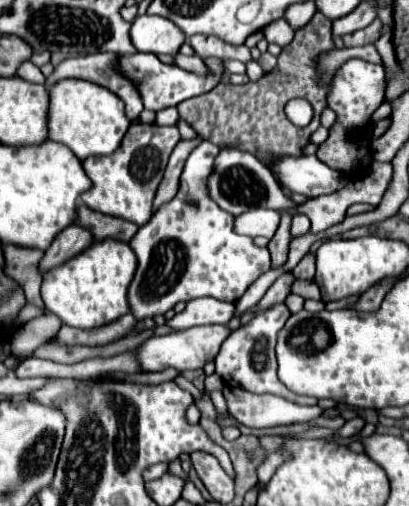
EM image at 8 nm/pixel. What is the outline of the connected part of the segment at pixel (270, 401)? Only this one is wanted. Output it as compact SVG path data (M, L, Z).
M227 387L223 395L227 399L229 413L241 425L255 427L255 429L307 423L325 413L325 409L321 409L319 405L315 407L297 405L277 395L253 395L237 387Z

